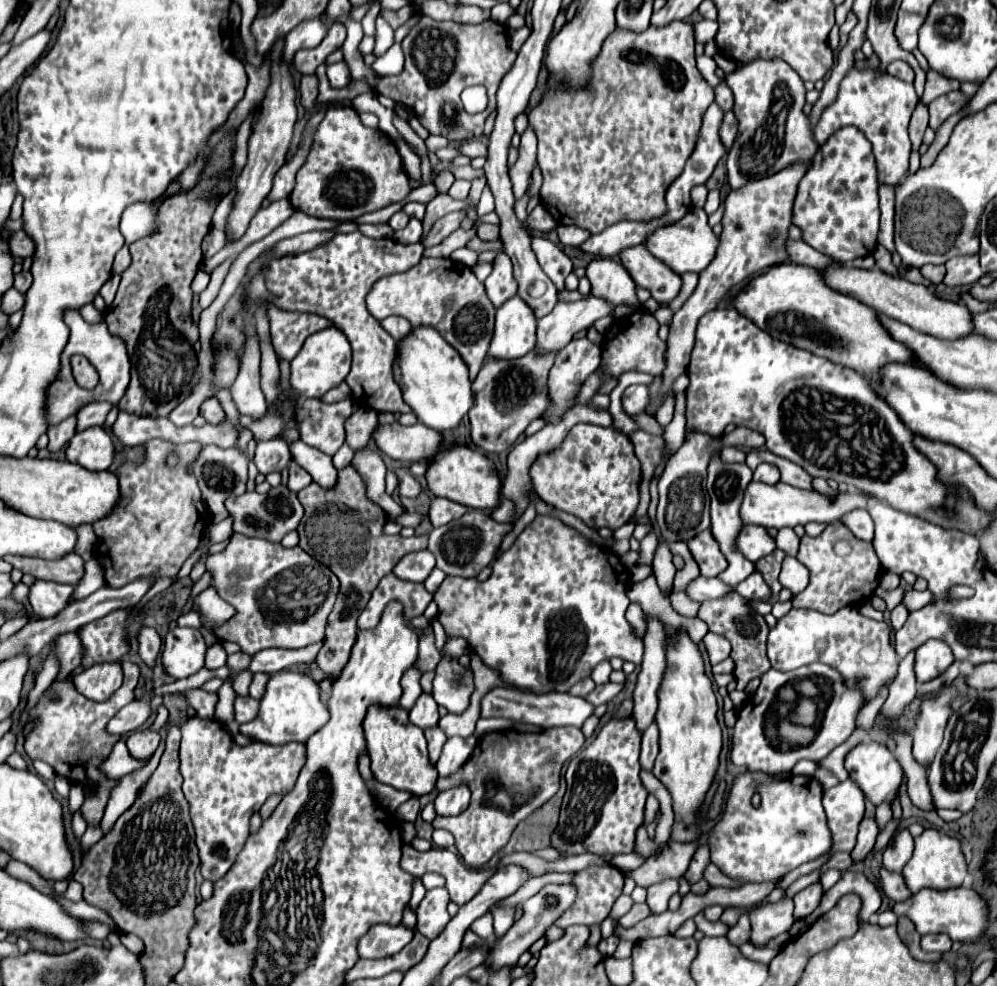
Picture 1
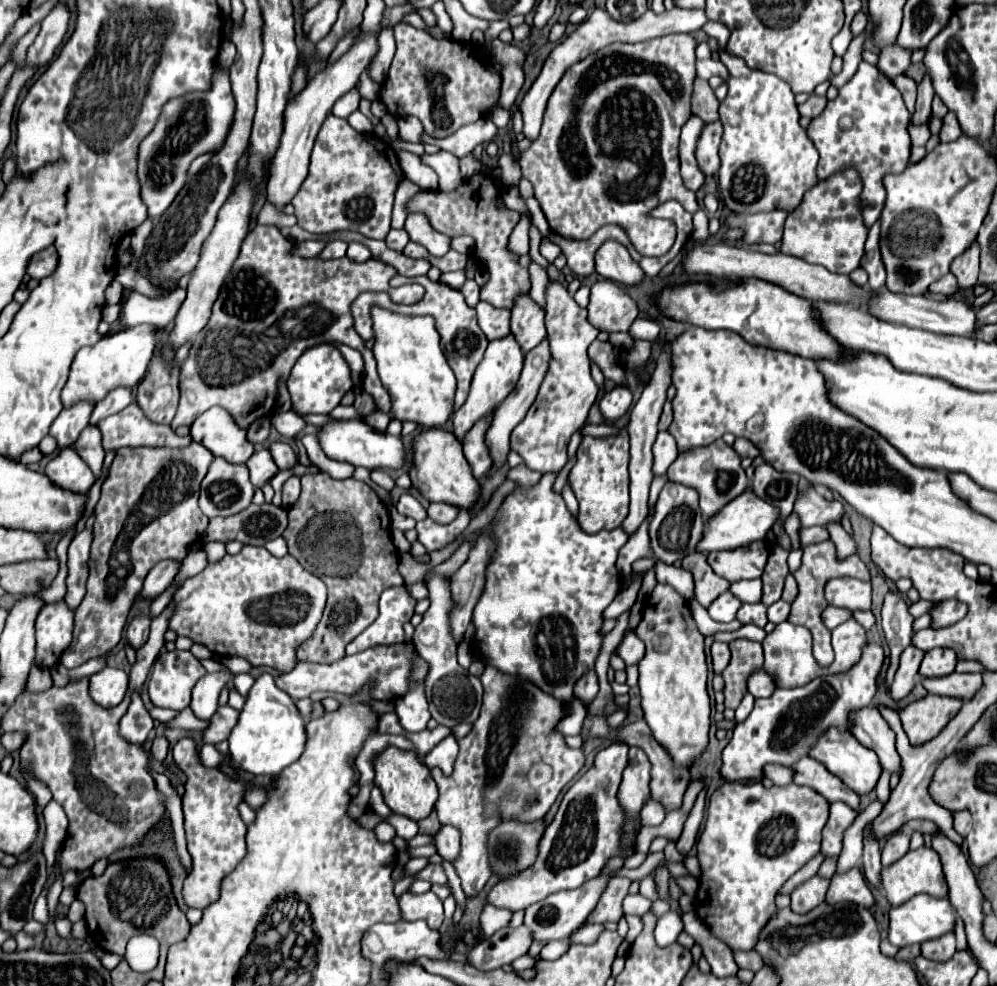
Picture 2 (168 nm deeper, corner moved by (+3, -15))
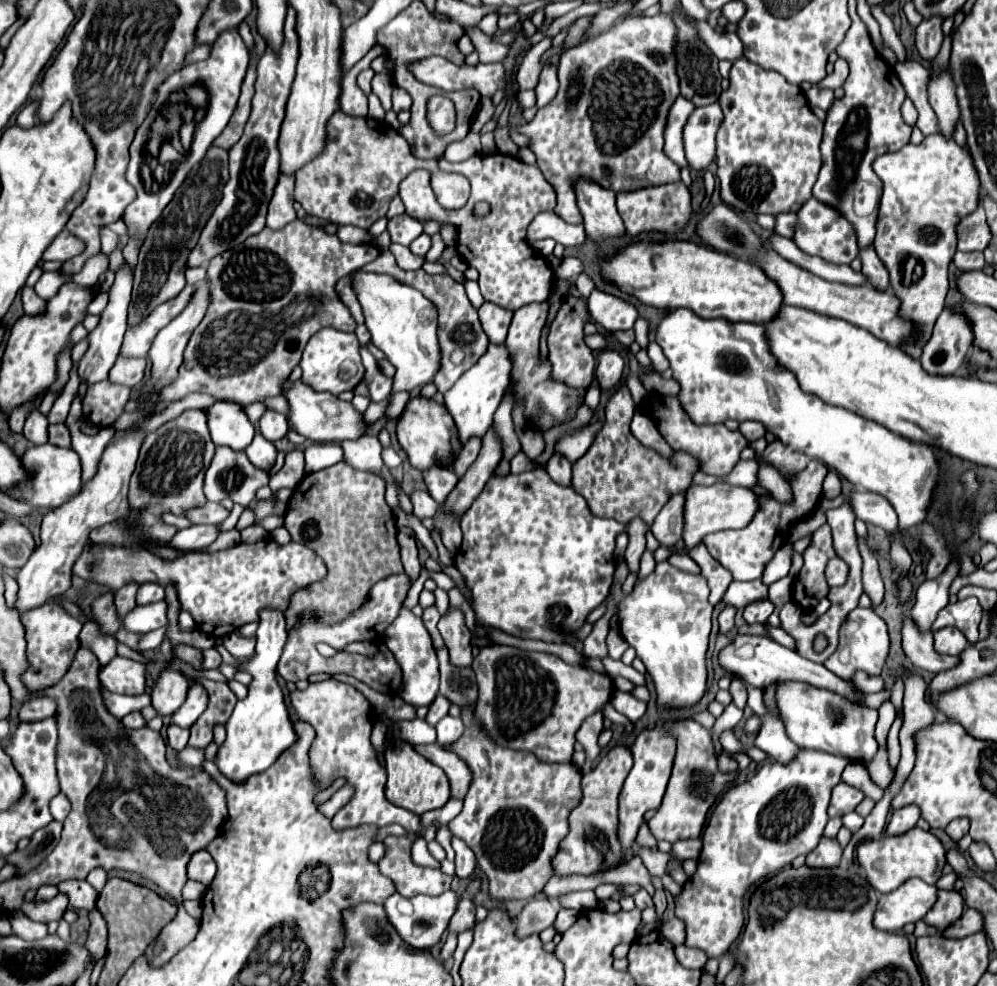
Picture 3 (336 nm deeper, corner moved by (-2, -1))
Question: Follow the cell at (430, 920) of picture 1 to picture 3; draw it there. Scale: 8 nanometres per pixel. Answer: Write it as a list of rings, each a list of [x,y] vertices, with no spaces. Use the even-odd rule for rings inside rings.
[[[407,836],[385,838],[385,856],[379,860],[379,870],[395,882],[399,894],[411,898],[417,894],[443,894],[449,890],[451,876],[443,874],[439,868],[417,866],[411,860],[413,840]]]

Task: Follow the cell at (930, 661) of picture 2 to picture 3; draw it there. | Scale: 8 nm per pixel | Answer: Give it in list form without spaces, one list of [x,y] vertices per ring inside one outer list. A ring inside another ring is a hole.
[[[943,628],[935,632],[935,650],[939,650],[941,654],[959,656],[965,650],[965,646],[967,646],[967,640],[957,628]]]

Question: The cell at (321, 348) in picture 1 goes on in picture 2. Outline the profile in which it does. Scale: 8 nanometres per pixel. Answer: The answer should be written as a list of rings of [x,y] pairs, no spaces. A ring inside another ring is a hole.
[[[320,344],[314,348],[308,348],[294,364],[290,376],[288,376],[288,390],[292,396],[292,408],[300,414],[330,414],[332,408],[336,408],[342,400],[342,396],[352,388],[350,380],[350,368],[342,354],[330,346]]]

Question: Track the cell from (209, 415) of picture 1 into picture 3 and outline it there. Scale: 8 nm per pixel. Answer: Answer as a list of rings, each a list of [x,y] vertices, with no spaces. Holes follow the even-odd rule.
[[[217,402],[209,408],[209,432],[217,446],[245,450],[255,436],[255,426],[237,404]]]

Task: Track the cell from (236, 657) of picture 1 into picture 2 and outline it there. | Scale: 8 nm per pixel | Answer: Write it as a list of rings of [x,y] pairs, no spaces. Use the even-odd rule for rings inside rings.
[[[226,656],[226,658],[222,658],[222,664],[224,664],[228,670],[232,670],[234,674],[250,672],[250,670],[252,670],[250,664],[246,664],[246,660],[242,660],[242,658],[234,658],[234,656]]]

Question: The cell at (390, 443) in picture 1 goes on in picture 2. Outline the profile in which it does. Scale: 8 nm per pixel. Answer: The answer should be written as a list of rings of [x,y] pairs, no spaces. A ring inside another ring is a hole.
[[[348,420],[348,422],[334,422],[322,428],[318,434],[322,450],[336,460],[350,462],[352,466],[364,466],[368,470],[400,470],[408,462],[408,450],[400,436],[390,436],[378,432],[364,424],[362,420]]]

